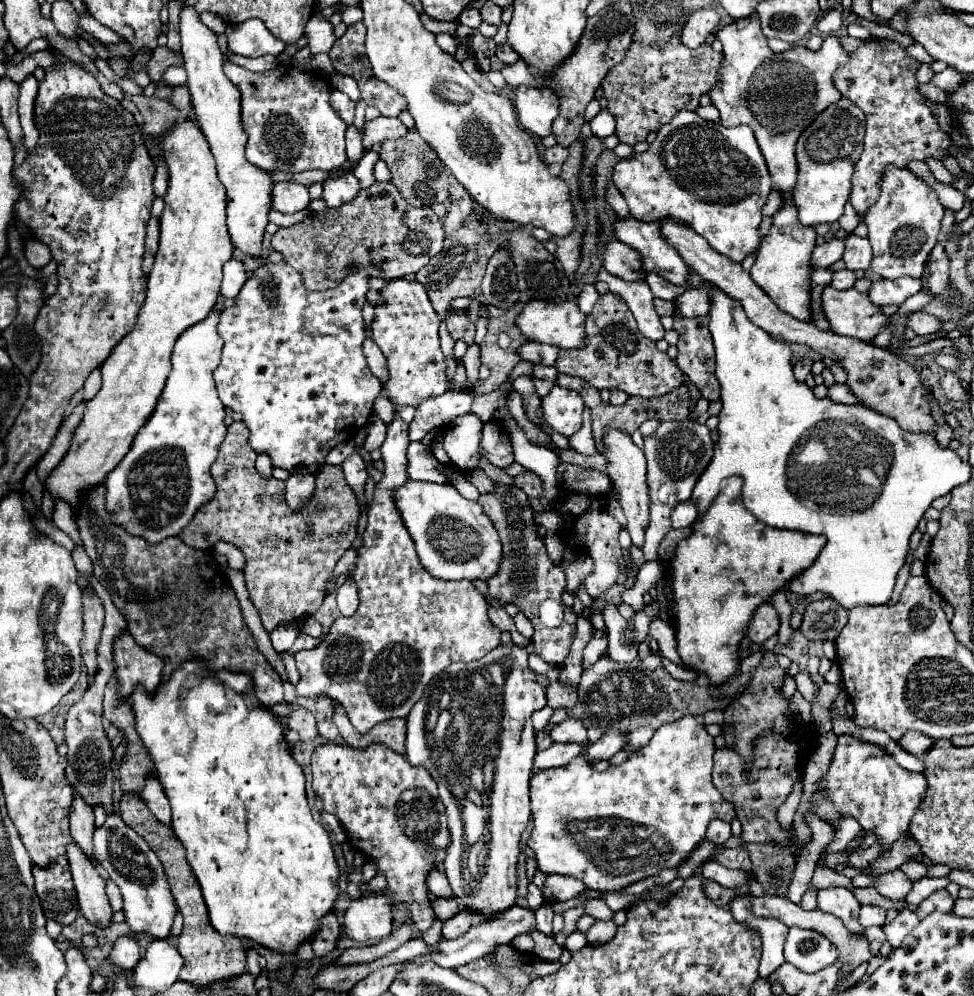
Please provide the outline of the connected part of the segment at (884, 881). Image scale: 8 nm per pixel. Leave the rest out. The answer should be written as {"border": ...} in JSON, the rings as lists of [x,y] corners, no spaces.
{"border":[[[888,872],[888,876],[880,876],[880,880],[872,880],[872,886],[890,900],[902,900],[912,890],[912,880],[902,872]]]}

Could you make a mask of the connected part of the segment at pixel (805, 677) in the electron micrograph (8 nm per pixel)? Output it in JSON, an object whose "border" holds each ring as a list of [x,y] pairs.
{"border":[[[799,672],[794,676],[794,679],[799,692],[810,704],[812,704],[815,698],[818,698],[818,688],[810,679],[809,674]]]}

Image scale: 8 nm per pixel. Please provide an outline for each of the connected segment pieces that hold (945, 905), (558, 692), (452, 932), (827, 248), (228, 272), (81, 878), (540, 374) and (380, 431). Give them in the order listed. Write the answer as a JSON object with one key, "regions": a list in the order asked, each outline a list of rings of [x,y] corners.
{"regions":[[[[938,890],[938,892],[934,892],[932,896],[928,896],[928,898],[918,906],[916,914],[918,914],[920,918],[926,918],[926,916],[932,914],[934,910],[938,910],[938,912],[952,912],[952,908],[954,908],[954,898],[948,894],[948,890]]],[[[559,681],[548,686],[548,706],[552,710],[556,710],[556,708],[572,710],[576,702],[578,702],[578,686],[573,687]]],[[[462,908],[460,914],[454,916],[454,920],[448,920],[448,924],[444,924],[442,938],[446,938],[446,940],[460,938],[462,934],[468,932],[468,928],[472,926],[472,920],[474,920],[474,916],[468,916],[468,912],[464,912],[464,908]]],[[[828,240],[820,246],[814,248],[814,254],[812,254],[812,262],[816,268],[830,268],[834,262],[838,262],[844,254],[844,240]]],[[[232,258],[226,266],[224,266],[224,280],[222,280],[222,286],[220,286],[220,296],[222,298],[236,298],[240,288],[244,286],[248,274],[246,274],[246,268],[240,260]]],[[[68,844],[68,862],[74,876],[74,886],[78,894],[80,912],[88,922],[98,928],[108,928],[112,922],[112,908],[106,896],[106,880],[96,872],[92,860],[76,848],[76,844]]],[[[534,366],[534,376],[540,378],[540,380],[550,380],[550,382],[556,382],[558,378],[558,372],[556,368],[548,368],[548,366]]],[[[374,414],[366,428],[368,428],[368,438],[364,442],[364,448],[366,448],[366,452],[372,452],[372,450],[380,448],[384,438],[386,438],[386,424]]]]}

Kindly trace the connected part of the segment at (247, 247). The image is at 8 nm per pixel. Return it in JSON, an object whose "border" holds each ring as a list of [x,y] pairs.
{"border":[[[182,6],[180,38],[184,68],[188,70],[188,88],[192,94],[194,114],[216,158],[216,174],[228,190],[226,222],[230,238],[238,250],[252,256],[260,256],[258,252],[262,250],[264,228],[268,224],[268,214],[272,210],[272,174],[262,168],[256,168],[244,156],[248,136],[240,120],[240,90],[224,74],[224,54],[218,48],[216,34],[200,22],[198,12],[190,6]]]}

